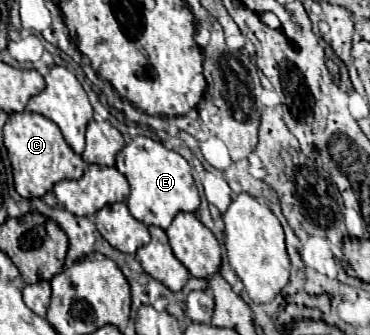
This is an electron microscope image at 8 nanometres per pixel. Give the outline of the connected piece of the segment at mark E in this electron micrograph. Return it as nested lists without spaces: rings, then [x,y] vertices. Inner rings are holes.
[[[145,136],[133,138],[131,144],[127,144],[117,154],[115,168],[127,178],[131,186],[131,194],[127,198],[129,212],[145,226],[159,226],[167,230],[179,212],[199,212],[199,194],[187,160],[181,154],[167,150],[161,142]]]

